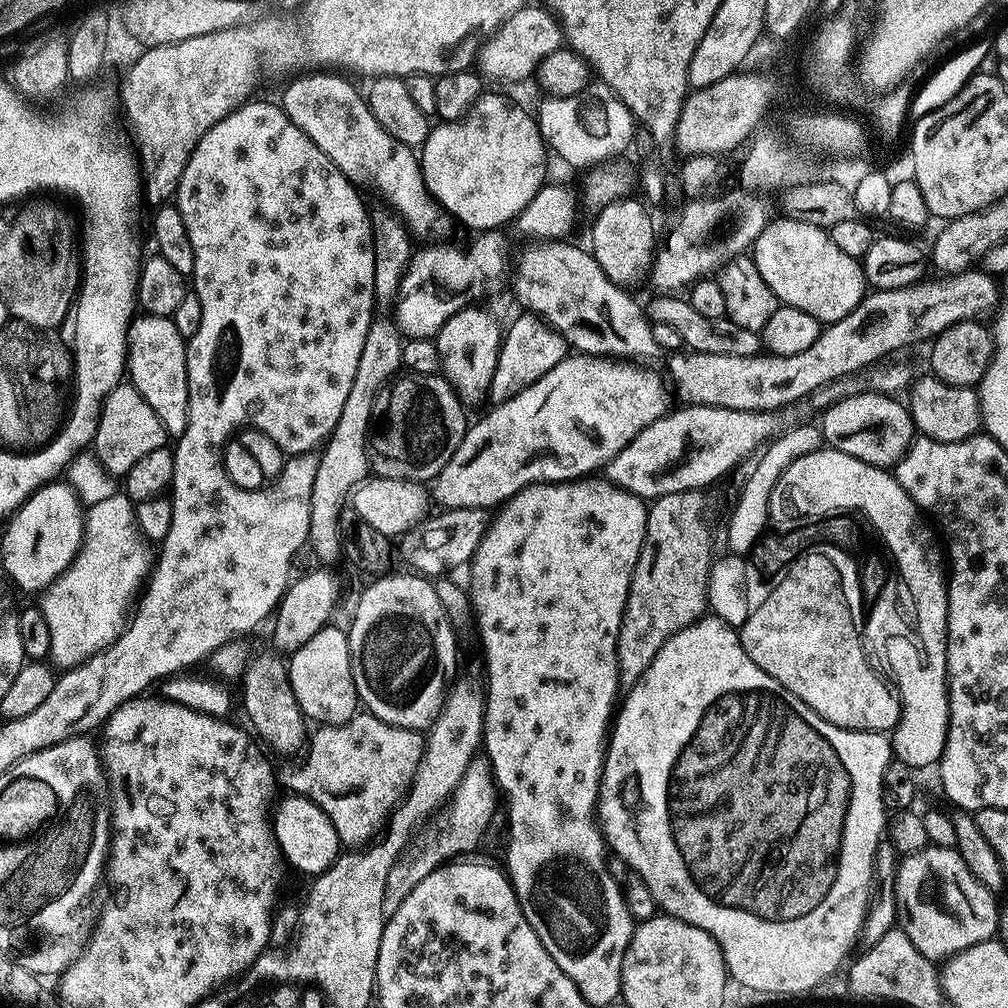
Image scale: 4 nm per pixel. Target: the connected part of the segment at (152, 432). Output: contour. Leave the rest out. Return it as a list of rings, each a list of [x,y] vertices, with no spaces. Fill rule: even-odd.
[[[121,382],[110,389],[99,405],[97,426],[90,445],[96,461],[113,478],[123,478],[150,450],[165,447],[166,433],[162,422],[130,382]]]

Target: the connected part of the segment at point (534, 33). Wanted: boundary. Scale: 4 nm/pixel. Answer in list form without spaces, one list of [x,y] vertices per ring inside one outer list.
[[[529,6],[518,10],[507,22],[501,24],[499,32],[485,41],[482,51],[479,53],[478,64],[479,67],[484,67],[483,75],[485,77],[487,77],[486,75],[493,76],[496,80],[524,80],[531,72],[533,75],[539,69],[541,62],[561,48],[566,40],[566,32],[561,21],[551,11],[549,12],[544,8]]]

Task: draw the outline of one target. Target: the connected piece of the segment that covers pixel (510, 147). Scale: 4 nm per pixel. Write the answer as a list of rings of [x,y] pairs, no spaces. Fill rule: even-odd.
[[[485,91],[463,120],[437,125],[429,131],[426,142],[418,152],[428,195],[445,213],[448,211],[468,228],[476,228],[472,230],[500,230],[505,227],[503,224],[511,225],[546,183],[544,175],[548,172],[550,152],[540,133],[537,117],[511,104],[506,97]]]

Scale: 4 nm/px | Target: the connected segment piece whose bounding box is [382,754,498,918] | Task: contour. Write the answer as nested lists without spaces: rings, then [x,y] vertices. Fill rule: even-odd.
[[[477,754],[466,768],[466,774],[462,776],[462,782],[452,792],[452,799],[447,805],[448,821],[444,824],[444,829],[436,836],[436,841],[429,848],[424,848],[409,864],[401,863],[390,870],[390,878],[386,882],[386,890],[382,898],[382,914],[387,918],[398,914],[398,906],[422,882],[422,878],[430,875],[434,869],[440,867],[449,859],[452,848],[460,854],[472,854],[472,851],[479,849],[483,842],[483,835],[486,828],[490,826],[491,816],[498,809],[496,803],[498,789],[492,778],[492,761],[487,755]],[[404,864],[404,865],[403,865]]]

